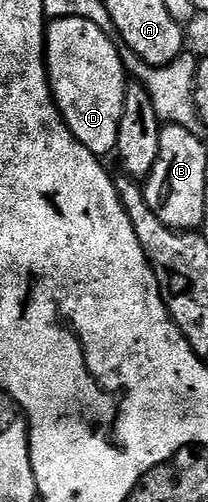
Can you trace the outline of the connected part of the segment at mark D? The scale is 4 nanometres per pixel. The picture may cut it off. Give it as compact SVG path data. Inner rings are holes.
M56 18L47 27L47 75L57 108L75 139L100 156L116 153L129 85L120 47L107 33L87 18Z

